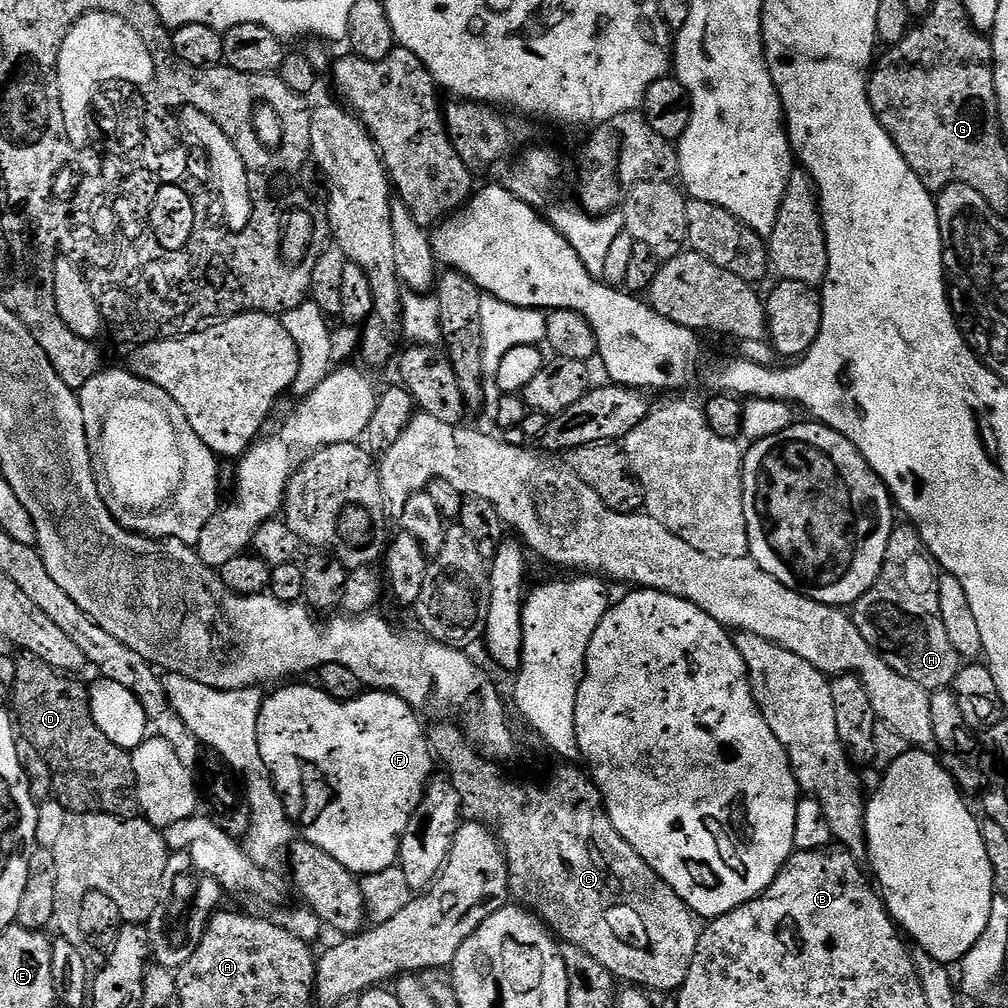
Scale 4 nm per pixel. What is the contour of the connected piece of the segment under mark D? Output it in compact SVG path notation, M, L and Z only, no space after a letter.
M27 654L17 655L14 682L10 686L10 712L14 717L15 727L19 735L28 739L45 760L52 779L51 795L68 812L97 812L125 818L135 817L139 813L140 803L136 793L131 751L122 746L114 746L114 742L110 742L110 738L106 738L106 734L98 730L98 722L94 722L94 714L90 710L88 688L76 680L79 679L46 666L42 658Z

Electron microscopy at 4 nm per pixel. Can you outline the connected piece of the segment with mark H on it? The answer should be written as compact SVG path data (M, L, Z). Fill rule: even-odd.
M907 522L897 523L890 534L886 558L874 586L851 605L850 615L858 634L870 642L890 670L918 682L929 693L951 688L962 659L954 650L939 605L938 565L922 542L920 531Z

